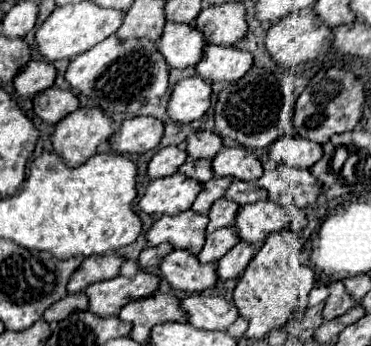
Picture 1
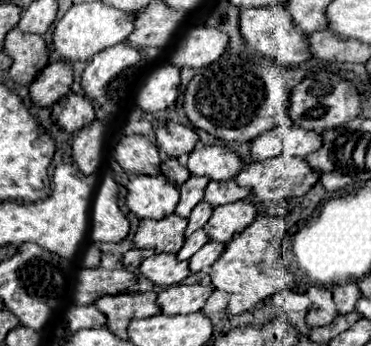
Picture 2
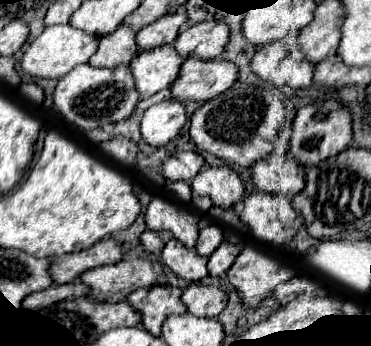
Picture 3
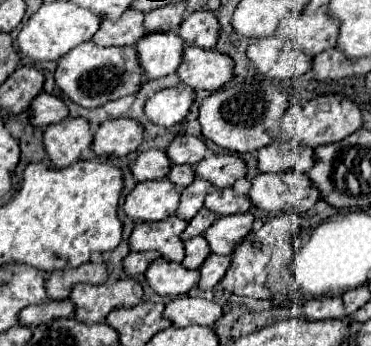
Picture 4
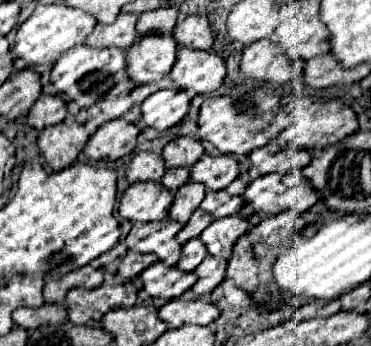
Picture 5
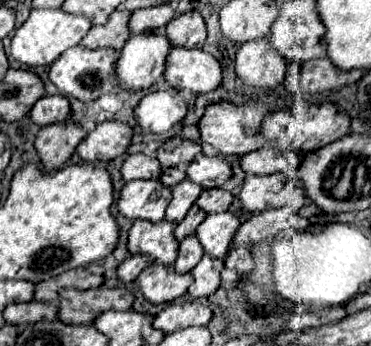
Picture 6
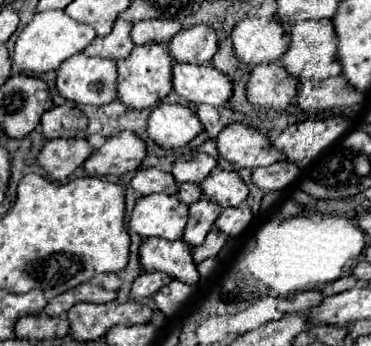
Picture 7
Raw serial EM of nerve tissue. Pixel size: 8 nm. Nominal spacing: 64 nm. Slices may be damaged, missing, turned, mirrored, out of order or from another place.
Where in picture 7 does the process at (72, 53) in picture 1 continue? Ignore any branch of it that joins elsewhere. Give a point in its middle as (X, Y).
(43, 47)

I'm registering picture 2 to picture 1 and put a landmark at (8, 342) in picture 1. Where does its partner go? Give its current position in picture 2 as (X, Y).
(25, 337)

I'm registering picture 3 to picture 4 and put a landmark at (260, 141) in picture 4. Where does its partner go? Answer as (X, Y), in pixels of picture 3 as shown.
(249, 154)

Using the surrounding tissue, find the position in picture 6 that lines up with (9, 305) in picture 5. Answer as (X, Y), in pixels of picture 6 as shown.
(3, 299)

